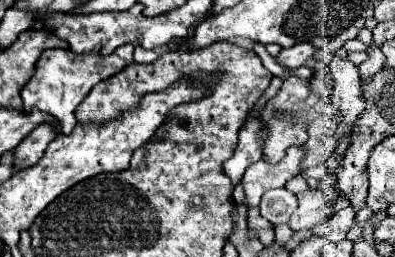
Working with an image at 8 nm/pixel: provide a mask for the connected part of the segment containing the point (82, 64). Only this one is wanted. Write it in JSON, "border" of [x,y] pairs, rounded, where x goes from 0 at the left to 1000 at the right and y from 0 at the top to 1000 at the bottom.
{"border":[[[309,175],[299,183],[299,198],[278,206],[278,214],[192,214],[177,191],[116,191],[91,261],[86,261],[86,292],[81,307],[61,331],[56,346],[56,393],[61,393],[61,432],[76,424],[101,424],[127,440],[132,455],[142,455],[152,471],[154,518],[177,525],[177,510],[192,494],[192,455],[187,432],[192,416],[213,393],[213,377],[228,362],[228,346],[273,307],[278,292],[309,276],[319,253],[334,245],[334,191],[329,175]]]}

